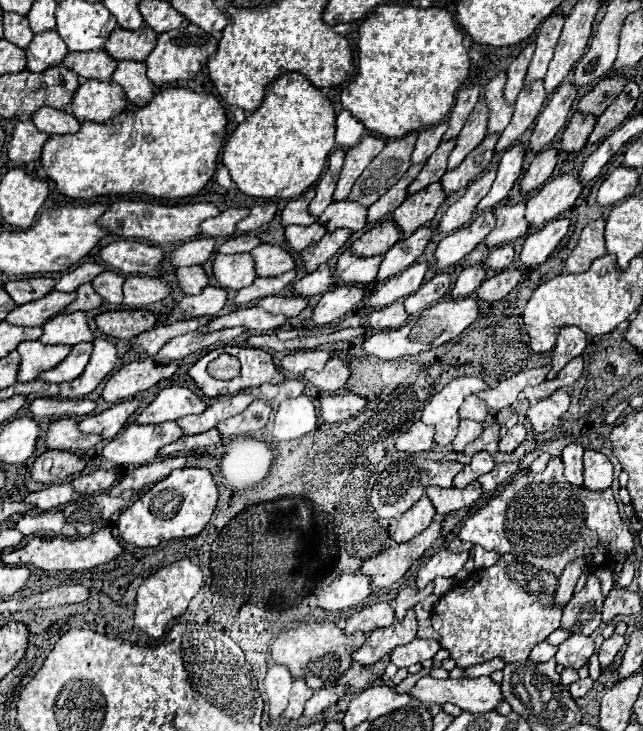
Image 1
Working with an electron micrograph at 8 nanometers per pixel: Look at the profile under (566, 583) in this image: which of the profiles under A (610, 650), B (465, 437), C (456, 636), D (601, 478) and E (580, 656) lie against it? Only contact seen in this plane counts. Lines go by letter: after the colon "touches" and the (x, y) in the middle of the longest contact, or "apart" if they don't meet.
A: apart
B: apart
C: touches (552, 595)
D: apart
E: apart

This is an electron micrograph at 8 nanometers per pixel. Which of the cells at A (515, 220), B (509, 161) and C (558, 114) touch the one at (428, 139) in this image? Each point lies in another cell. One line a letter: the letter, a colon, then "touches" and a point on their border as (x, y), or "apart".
A: apart
B: apart
C: apart

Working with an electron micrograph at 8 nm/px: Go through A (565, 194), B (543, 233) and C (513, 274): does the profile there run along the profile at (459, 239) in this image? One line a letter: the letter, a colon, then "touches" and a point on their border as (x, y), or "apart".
A: apart
B: apart
C: apart

